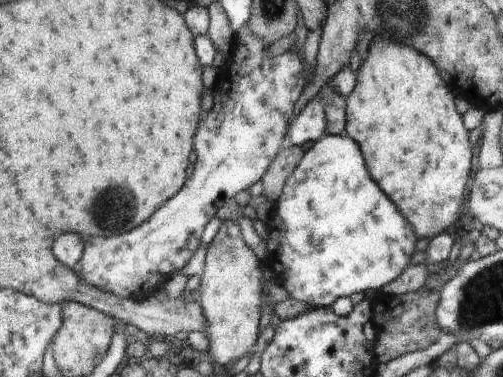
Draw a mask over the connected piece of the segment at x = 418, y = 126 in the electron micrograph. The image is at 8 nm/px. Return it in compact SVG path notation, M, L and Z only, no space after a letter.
M377 36L373 38L368 46L367 57L361 62L358 68L357 84L353 92L346 98L346 136L354 140L359 148L363 150L362 155L365 156L367 170L371 178L379 185L379 188L393 201L393 204L406 216L409 224L413 227L417 238L432 239L439 233L447 231L448 228L457 223L459 213L465 208L465 190L470 180L471 162L476 155L476 150L469 144L469 132L463 126L463 120L459 116L459 112L455 110L453 104L453 96L447 90L445 82L451 84L444 75L440 74L433 64L433 61L424 54L419 54L416 48L409 45L385 41Z

